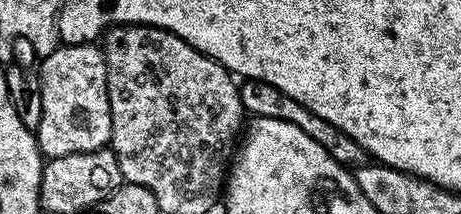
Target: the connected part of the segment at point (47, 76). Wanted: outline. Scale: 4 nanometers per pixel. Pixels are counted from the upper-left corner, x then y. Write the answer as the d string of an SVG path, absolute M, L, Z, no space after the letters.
M98 43L63 44L38 61L41 82L41 126L34 129L39 151L47 158L92 152L111 143L107 71Z

